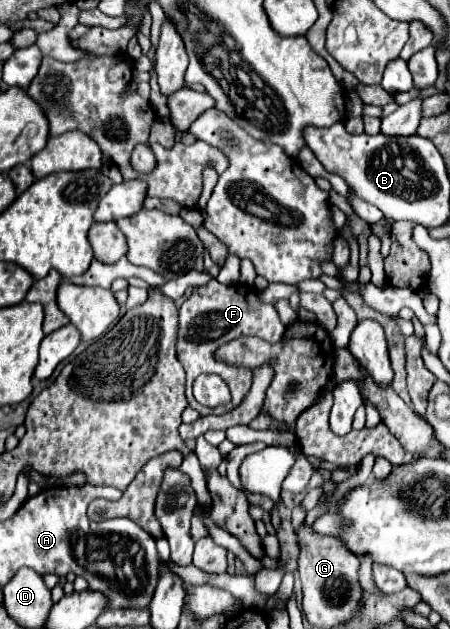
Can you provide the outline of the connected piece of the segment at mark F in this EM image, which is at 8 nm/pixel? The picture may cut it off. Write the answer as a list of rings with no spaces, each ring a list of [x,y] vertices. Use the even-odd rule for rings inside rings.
[[[211,280],[207,286],[197,286],[193,288],[193,296],[187,298],[181,308],[179,308],[179,342],[177,342],[177,358],[181,360],[185,372],[187,372],[187,398],[189,398],[189,406],[195,408],[201,416],[207,414],[225,414],[231,412],[233,408],[239,406],[239,402],[243,402],[243,398],[247,396],[247,390],[251,388],[253,372],[249,368],[231,368],[225,366],[221,362],[217,362],[213,358],[213,352],[223,344],[229,342],[233,338],[242,336],[259,336],[265,338],[271,344],[281,342],[283,338],[283,324],[279,322],[277,310],[271,304],[265,304],[257,290],[247,286],[247,284],[221,284],[217,280]],[[203,372],[213,372],[219,374],[229,390],[231,390],[231,404],[223,406],[223,408],[203,408],[191,394],[191,382],[203,374]]]

